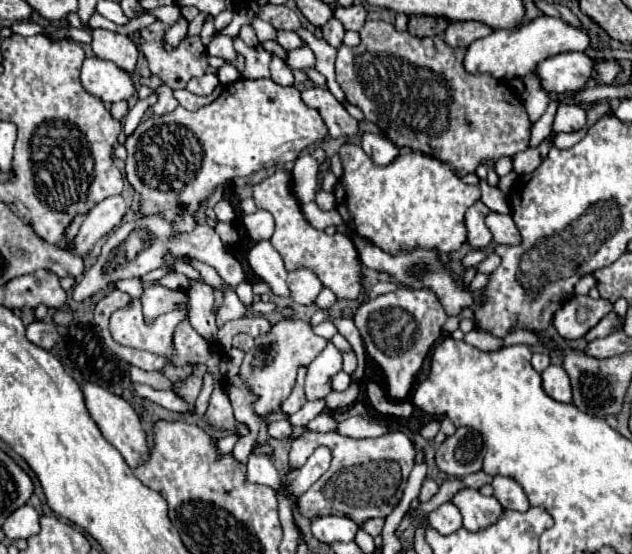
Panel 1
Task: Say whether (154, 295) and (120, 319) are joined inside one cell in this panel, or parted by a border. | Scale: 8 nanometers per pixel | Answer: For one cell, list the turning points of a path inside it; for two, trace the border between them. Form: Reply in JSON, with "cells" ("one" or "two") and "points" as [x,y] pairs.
{"cells":"two","points":[[140,299],[142,302],[142,313],[145,322],[148,324],[154,323],[159,316],[167,312],[180,307],[188,307]]}

